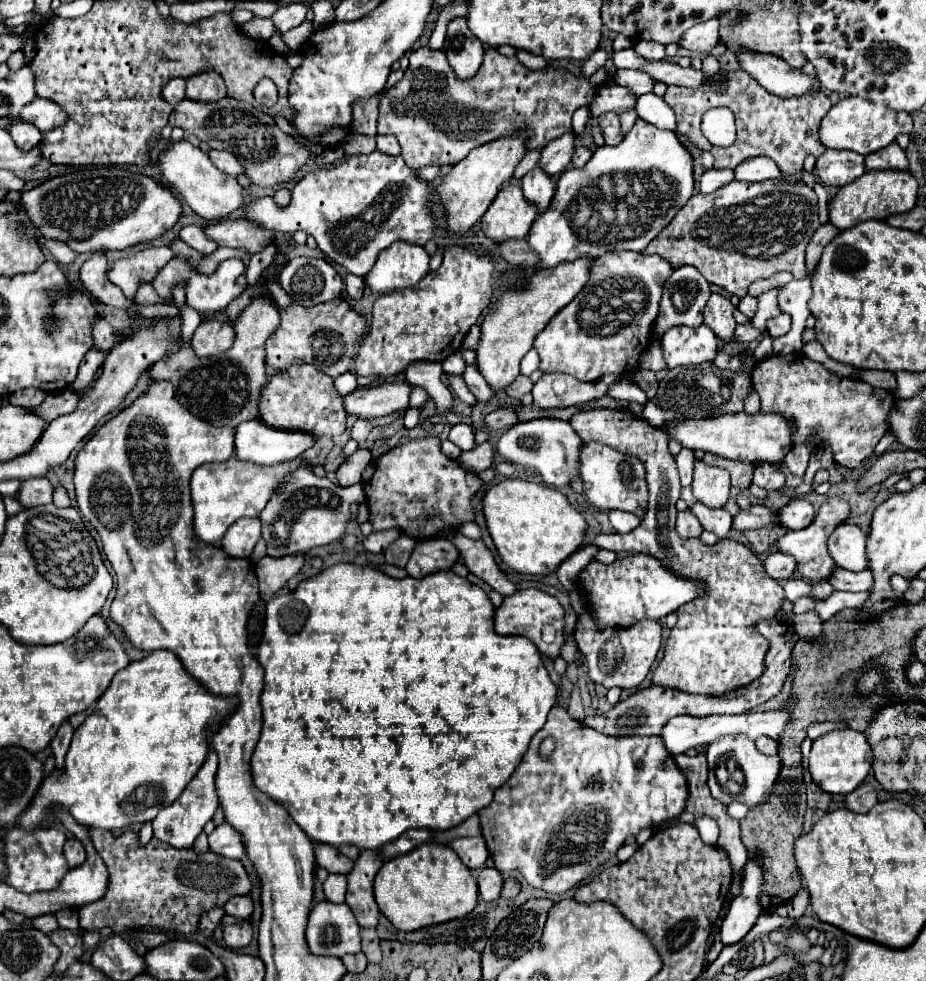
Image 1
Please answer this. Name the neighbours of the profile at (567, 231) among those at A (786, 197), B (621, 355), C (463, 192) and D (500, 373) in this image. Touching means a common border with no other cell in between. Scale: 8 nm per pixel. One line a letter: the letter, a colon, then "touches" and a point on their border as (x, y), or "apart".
A: touches (669, 223)
B: touches (620, 251)
C: apart
D: touches (547, 268)

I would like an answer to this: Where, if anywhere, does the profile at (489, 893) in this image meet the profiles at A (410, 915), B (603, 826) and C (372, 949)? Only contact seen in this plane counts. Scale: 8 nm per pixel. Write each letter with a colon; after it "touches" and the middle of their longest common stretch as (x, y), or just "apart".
A: touches (477, 887)
B: touches (499, 872)
C: apart

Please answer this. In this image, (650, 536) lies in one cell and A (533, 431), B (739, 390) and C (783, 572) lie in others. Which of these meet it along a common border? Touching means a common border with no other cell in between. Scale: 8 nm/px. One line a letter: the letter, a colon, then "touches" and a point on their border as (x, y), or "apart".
A: touches (576, 432)
B: touches (650, 422)
C: touches (767, 575)

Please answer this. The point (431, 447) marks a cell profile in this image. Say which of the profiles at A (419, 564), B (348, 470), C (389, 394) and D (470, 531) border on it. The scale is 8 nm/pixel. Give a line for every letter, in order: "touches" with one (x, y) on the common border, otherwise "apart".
A: touches (428, 538)
B: touches (364, 470)
C: apart
D: touches (463, 522)

